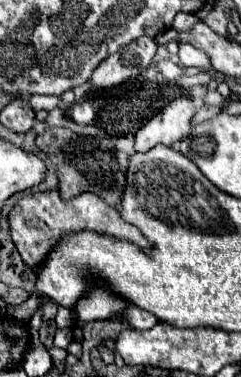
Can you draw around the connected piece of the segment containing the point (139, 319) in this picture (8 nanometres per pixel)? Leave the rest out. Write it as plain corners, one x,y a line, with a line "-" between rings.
138,306
130,308
130,310
128,310
124,316
120,316
120,318
114,318
114,320
130,322
134,328
152,328
152,326
156,326
156,324
160,322
158,318
154,318
154,314
148,314
148,312
140,310

